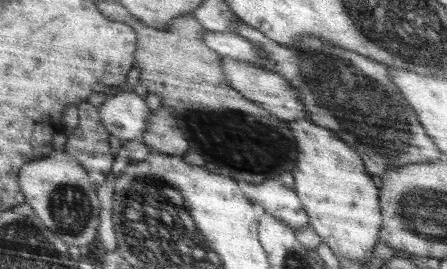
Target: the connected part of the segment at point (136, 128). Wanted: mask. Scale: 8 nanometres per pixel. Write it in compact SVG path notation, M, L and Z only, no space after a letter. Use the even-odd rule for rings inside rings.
M123 87L123 92L108 96L101 104L100 119L110 135L128 141L137 139L144 131L151 111L145 99Z

